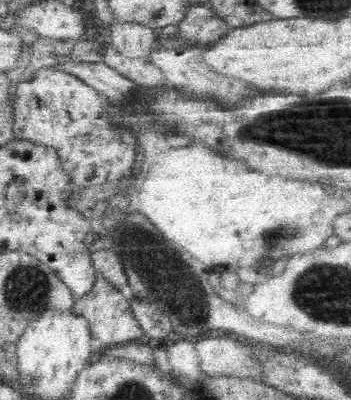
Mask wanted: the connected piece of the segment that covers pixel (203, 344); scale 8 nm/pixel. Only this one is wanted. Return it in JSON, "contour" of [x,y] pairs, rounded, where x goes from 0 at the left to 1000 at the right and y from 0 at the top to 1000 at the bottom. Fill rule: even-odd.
{"contour":[[[590,835],[553,848],[575,938],[678,940],[744,953],[746,913],[667,838]]]}

